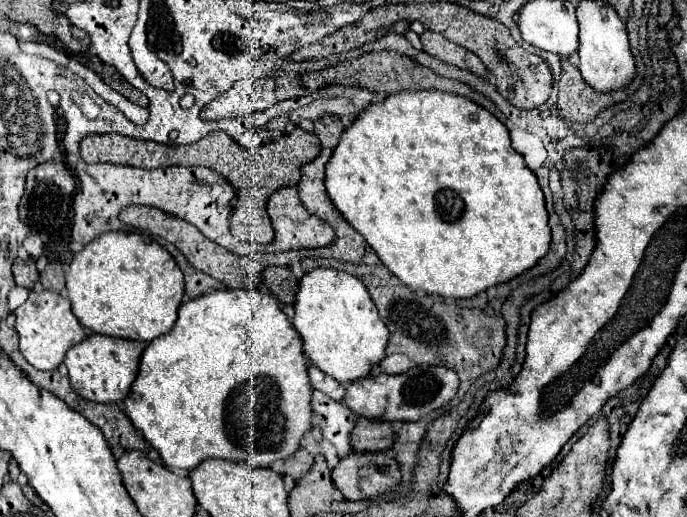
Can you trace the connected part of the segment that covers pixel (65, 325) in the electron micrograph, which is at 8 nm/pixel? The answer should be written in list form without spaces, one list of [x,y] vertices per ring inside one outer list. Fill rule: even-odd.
[[[33,288],[29,292],[27,302],[19,306],[13,314],[15,314],[15,330],[19,332],[19,350],[25,356],[25,360],[37,370],[57,368],[63,362],[67,350],[87,336],[85,328],[71,310],[69,298],[51,290]]]

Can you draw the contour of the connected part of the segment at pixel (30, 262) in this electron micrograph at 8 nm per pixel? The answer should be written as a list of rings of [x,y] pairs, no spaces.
[[[17,258],[13,262],[13,276],[15,276],[15,282],[19,286],[25,286],[25,288],[33,288],[39,280],[39,272],[35,268],[35,260],[33,258]]]

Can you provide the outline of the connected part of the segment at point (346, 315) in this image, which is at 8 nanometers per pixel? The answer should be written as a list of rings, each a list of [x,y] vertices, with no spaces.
[[[333,268],[309,270],[299,280],[293,308],[295,308],[293,328],[299,332],[299,336],[303,340],[303,354],[307,356],[307,360],[311,360],[313,366],[317,366],[327,376],[333,376],[337,382],[349,384],[357,378],[369,376],[369,368],[385,356],[385,346],[387,346],[387,338],[389,338],[387,326],[381,322],[365,284],[361,284],[361,280],[357,280],[355,276],[337,272]]]

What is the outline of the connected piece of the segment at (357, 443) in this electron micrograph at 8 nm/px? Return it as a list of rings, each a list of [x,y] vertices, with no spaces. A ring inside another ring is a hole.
[[[359,418],[351,432],[351,448],[355,452],[381,452],[393,444],[393,428],[383,420]]]

